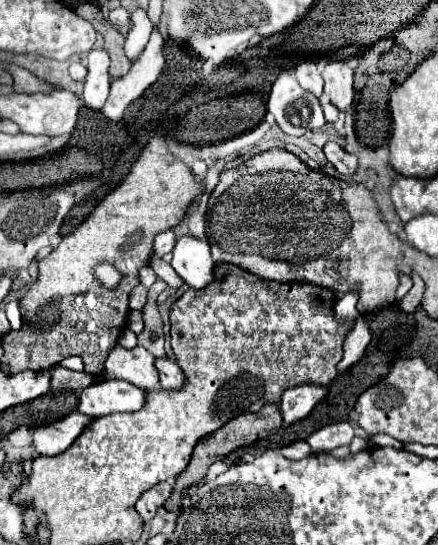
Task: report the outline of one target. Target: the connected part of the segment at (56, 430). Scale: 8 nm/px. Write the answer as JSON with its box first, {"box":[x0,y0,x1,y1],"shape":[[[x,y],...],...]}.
{"box":[32,412,92,456],"shape":[[[72,412],[62,420],[52,424],[32,428],[32,438],[38,454],[42,456],[56,456],[70,448],[70,444],[82,434],[82,430],[92,422],[92,416],[82,412]]]}

